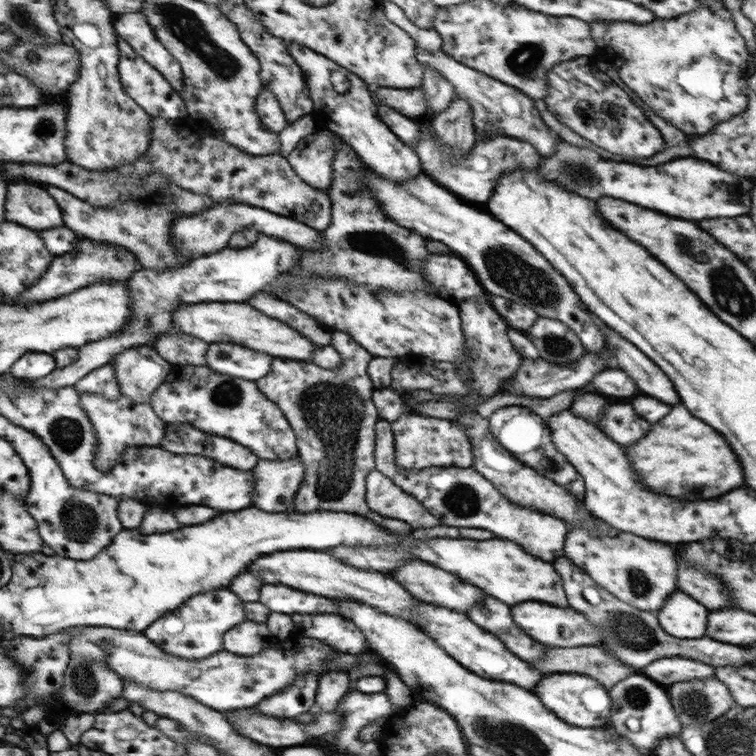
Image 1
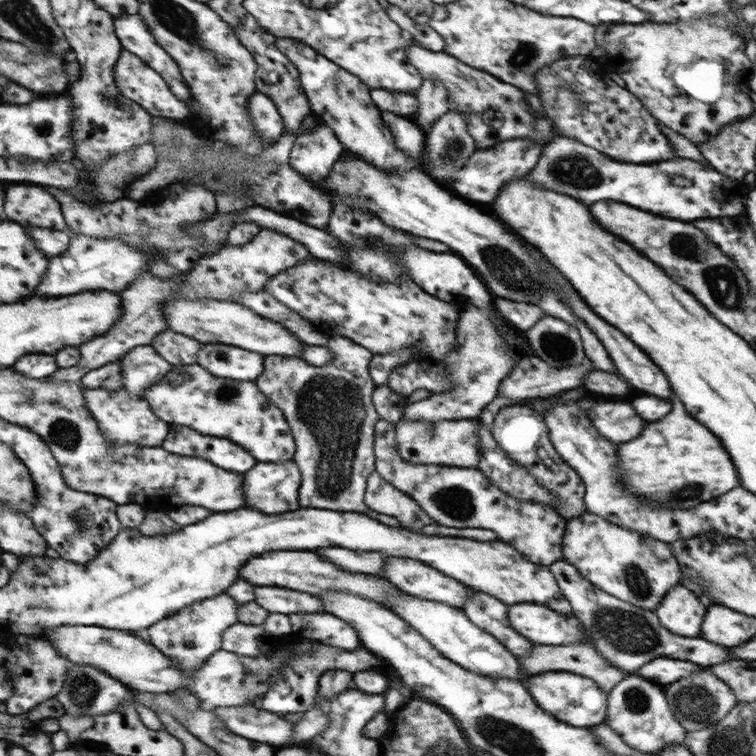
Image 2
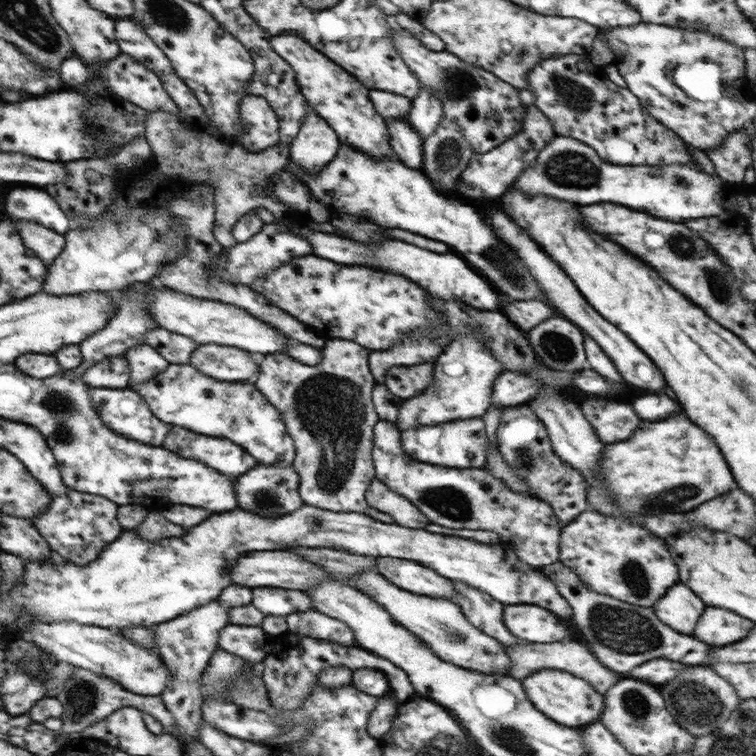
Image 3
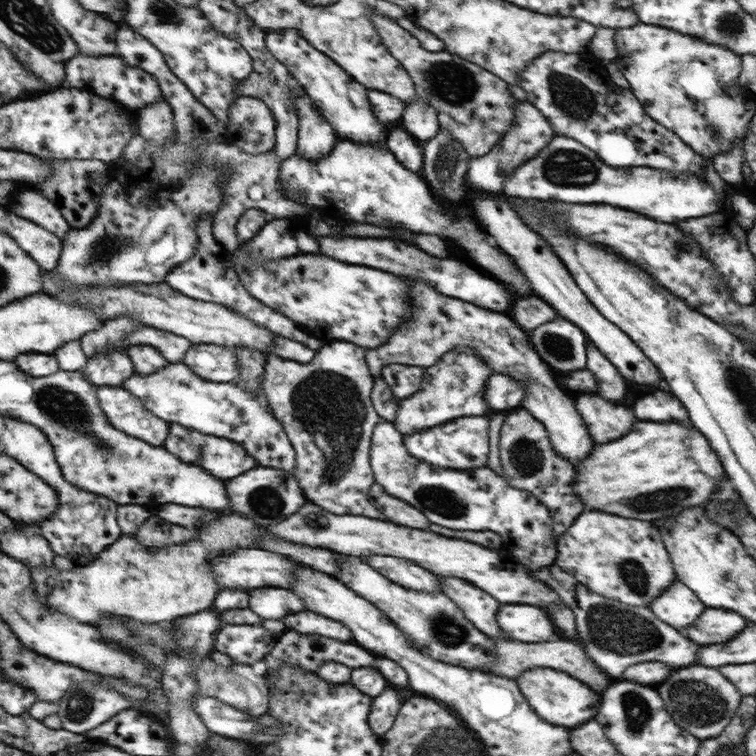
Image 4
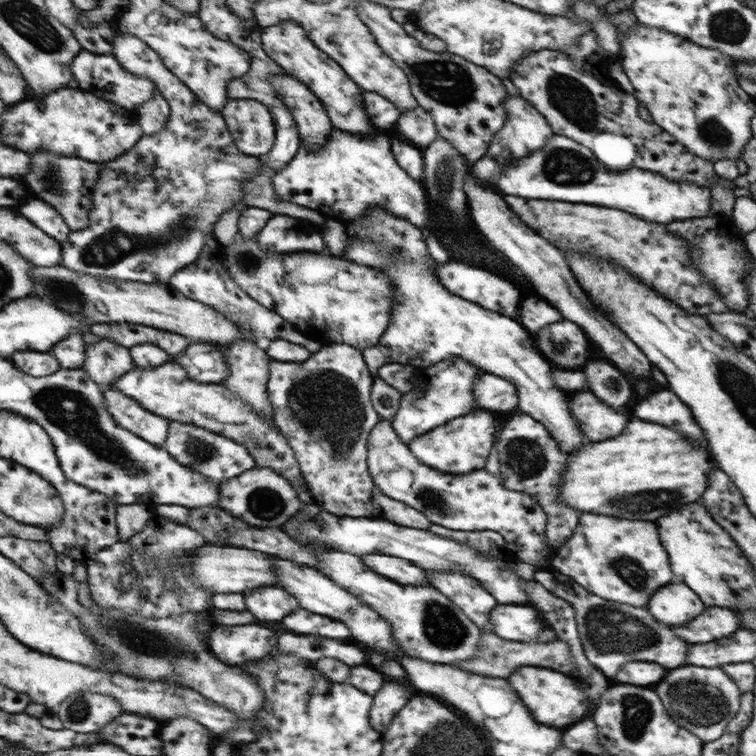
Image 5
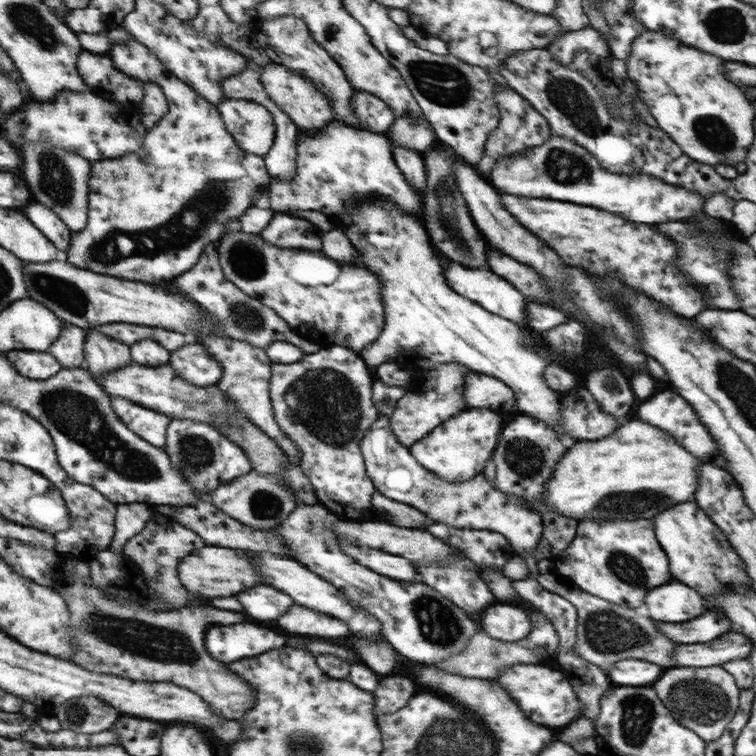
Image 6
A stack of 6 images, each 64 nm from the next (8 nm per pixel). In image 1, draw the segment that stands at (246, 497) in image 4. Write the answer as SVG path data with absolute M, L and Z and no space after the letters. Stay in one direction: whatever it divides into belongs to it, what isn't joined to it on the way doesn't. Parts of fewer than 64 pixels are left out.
M297 456L285 460L259 460L256 467L251 470L251 473L255 474L256 477L251 506L268 513L293 510L291 502L293 502L295 491L303 480L303 469L304 465Z

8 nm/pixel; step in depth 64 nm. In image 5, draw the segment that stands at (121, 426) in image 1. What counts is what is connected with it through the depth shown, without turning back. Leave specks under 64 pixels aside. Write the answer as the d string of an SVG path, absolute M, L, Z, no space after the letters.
M104 387L105 402L109 412L119 426L140 435L147 442L161 447L165 444L165 437L169 420L161 415L147 410L137 399L113 387Z

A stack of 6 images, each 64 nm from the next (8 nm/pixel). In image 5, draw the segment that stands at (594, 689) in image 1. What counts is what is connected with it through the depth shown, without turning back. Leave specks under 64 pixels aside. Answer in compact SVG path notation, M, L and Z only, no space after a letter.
M520 667L509 677L513 691L520 696L520 700L531 711L537 723L555 727L556 729L568 728L576 725L583 718L591 718L591 702L583 694L583 690L577 686L575 680L571 680L560 671L553 671L544 667Z

